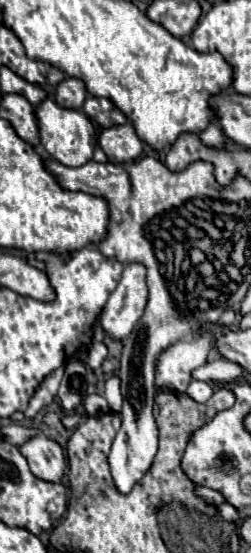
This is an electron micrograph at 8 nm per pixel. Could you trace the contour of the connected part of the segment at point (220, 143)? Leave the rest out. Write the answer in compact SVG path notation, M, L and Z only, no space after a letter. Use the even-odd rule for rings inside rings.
M210 123L208 125L208 129L206 131L202 131L200 135L198 135L206 145L210 145L210 147L216 147L216 149L224 149L226 147L226 137L222 137L222 129L218 129L218 125L214 125L214 123Z

